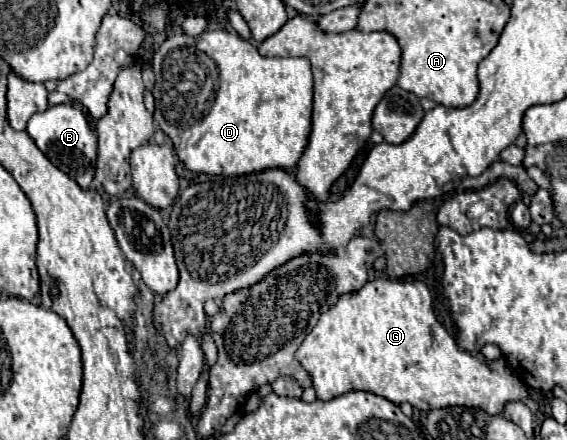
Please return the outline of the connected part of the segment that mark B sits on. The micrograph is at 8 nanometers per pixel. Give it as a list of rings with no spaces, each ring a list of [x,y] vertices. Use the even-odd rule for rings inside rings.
[[[51,105],[43,113],[35,113],[27,123],[27,133],[35,141],[35,145],[43,151],[43,155],[63,173],[67,173],[81,189],[89,189],[91,179],[95,175],[97,161],[97,135],[91,129],[85,113],[75,105]]]

